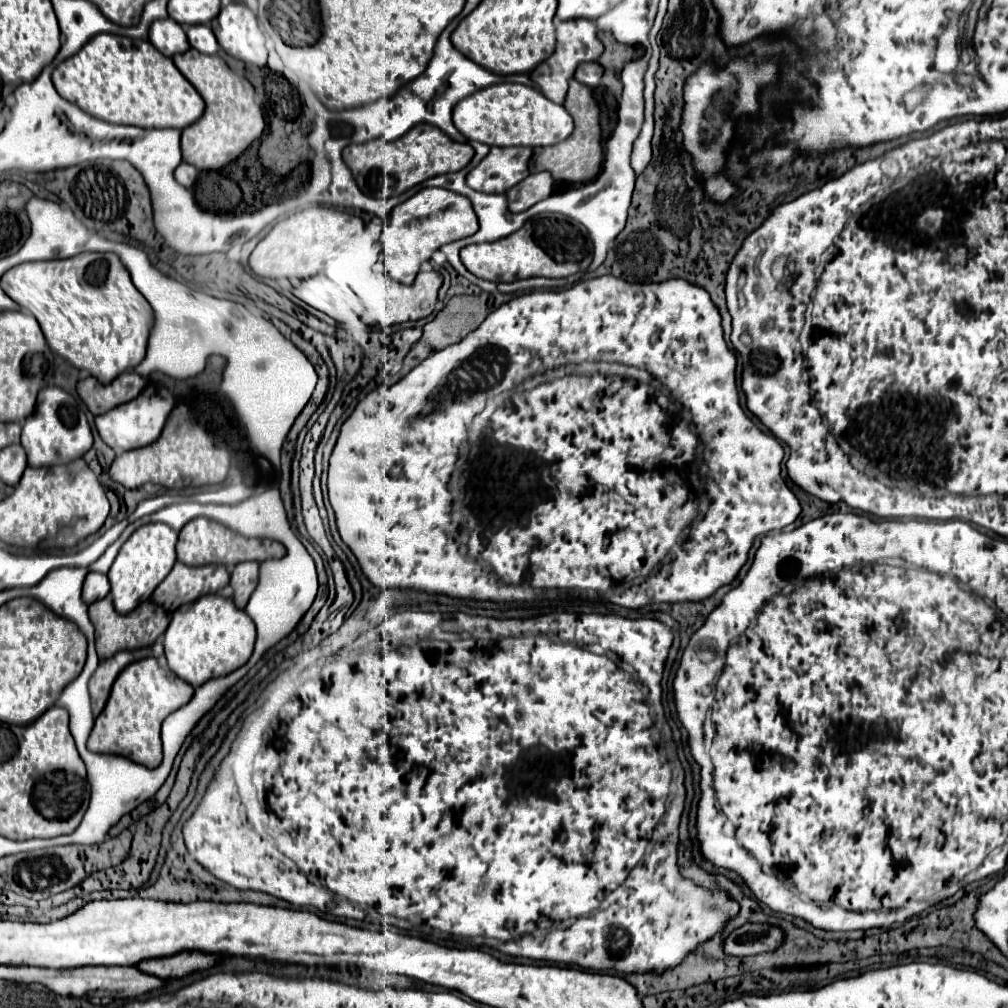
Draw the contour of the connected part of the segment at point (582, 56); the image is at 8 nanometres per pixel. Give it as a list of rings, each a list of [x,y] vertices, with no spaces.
[[[573,18],[573,20],[559,22],[557,24],[557,46],[555,46],[555,52],[531,72],[531,78],[537,82],[539,90],[549,100],[553,100],[557,104],[563,104],[563,100],[567,96],[567,82],[569,82],[569,78],[573,78],[577,66],[581,62],[597,60],[601,54],[603,54],[603,44],[597,38],[597,26],[595,26],[593,20]]]

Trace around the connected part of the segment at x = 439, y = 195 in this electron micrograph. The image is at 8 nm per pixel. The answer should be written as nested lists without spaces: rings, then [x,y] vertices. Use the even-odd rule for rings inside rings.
[[[423,188],[413,198],[395,206],[391,218],[383,226],[381,244],[387,272],[401,284],[413,284],[421,264],[431,258],[435,250],[453,240],[467,238],[479,230],[477,214],[469,198],[445,190],[445,188]]]

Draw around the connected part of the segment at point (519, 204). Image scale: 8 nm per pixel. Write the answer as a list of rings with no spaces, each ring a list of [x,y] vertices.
[[[537,172],[529,174],[523,182],[513,186],[507,192],[509,198],[509,210],[511,212],[523,212],[531,208],[533,204],[541,202],[553,192],[553,178],[549,172]]]

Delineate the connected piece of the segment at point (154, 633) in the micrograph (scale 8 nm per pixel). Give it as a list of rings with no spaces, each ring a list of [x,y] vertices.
[[[109,596],[103,600],[97,600],[89,606],[89,618],[95,626],[95,638],[97,638],[95,646],[97,646],[97,654],[101,660],[111,658],[113,654],[117,654],[121,650],[135,650],[135,648],[151,646],[157,640],[157,636],[161,636],[167,630],[169,620],[171,620],[171,616],[161,606],[157,606],[157,612],[155,612],[153,602],[143,602],[141,606],[137,606],[133,612],[129,612],[125,616],[117,614]]]

